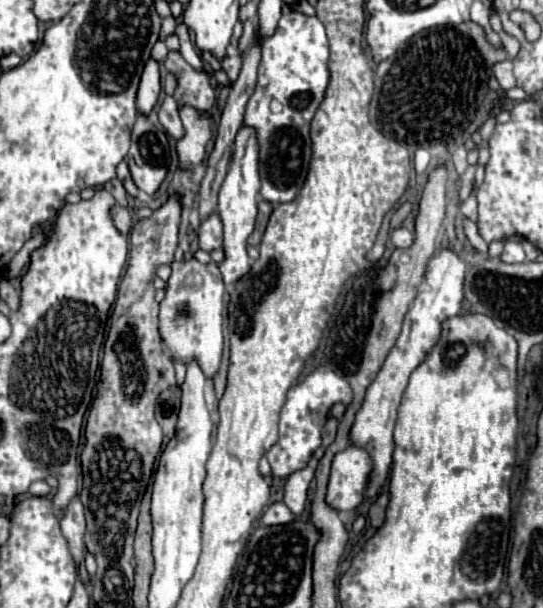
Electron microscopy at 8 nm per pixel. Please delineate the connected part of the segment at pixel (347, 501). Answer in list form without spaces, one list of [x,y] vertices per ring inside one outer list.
[[[348,446],[332,460],[326,502],[338,512],[356,510],[364,500],[364,490],[372,472],[370,456],[358,446]]]

